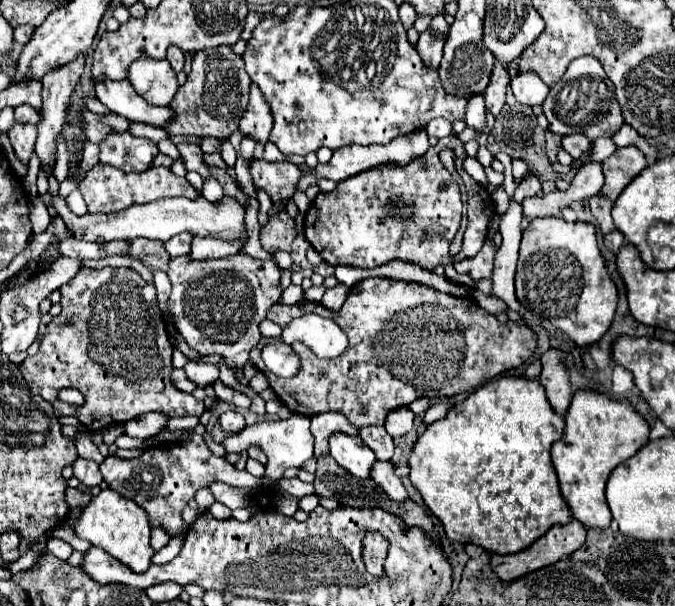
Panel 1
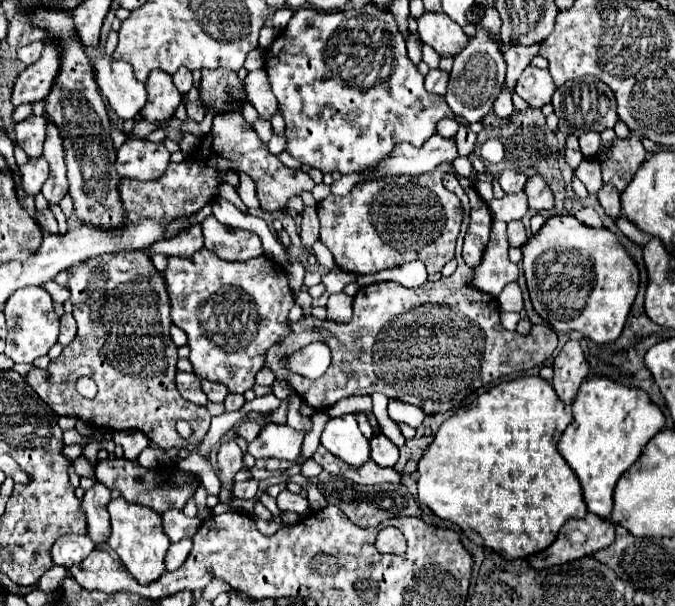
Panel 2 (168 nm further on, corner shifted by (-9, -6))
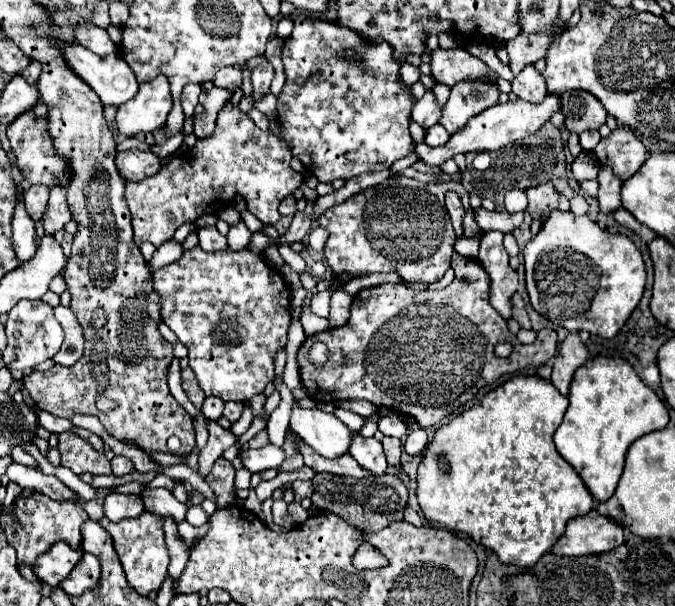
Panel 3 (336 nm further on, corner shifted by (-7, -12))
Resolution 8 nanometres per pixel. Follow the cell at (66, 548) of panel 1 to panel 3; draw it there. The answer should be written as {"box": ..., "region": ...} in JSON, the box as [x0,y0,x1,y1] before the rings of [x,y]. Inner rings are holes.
{"box":[33,542,81,586],"region":[[[57,542],[49,548],[49,552],[41,554],[35,564],[33,564],[33,572],[37,574],[37,578],[49,586],[57,586],[63,578],[69,576],[69,572],[75,568],[75,564],[81,560],[81,550],[69,548],[69,544],[65,542]]]}

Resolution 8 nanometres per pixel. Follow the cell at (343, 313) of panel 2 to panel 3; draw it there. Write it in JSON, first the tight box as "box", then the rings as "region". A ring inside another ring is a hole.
{"box":[329,290,353,326],"region":[[[335,290],[331,294],[331,314],[329,314],[329,324],[341,326],[349,320],[349,308],[351,308],[353,296],[349,296],[345,290]]]}

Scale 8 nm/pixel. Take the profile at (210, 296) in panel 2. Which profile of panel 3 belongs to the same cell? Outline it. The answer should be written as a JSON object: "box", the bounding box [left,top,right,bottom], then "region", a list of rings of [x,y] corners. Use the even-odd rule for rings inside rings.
{"box":[153,246,291,402],"region":[[[199,246],[185,250],[183,256],[153,274],[153,288],[161,298],[161,320],[175,332],[189,350],[189,366],[193,368],[201,390],[223,402],[245,402],[249,396],[261,394],[275,378],[275,354],[287,344],[287,328],[291,322],[289,286],[279,270],[271,268],[261,254],[251,250],[205,252]]]}

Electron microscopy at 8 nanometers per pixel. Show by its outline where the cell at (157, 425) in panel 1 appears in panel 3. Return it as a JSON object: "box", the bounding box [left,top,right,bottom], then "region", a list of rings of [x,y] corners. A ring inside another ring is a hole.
{"box":[111,456,135,476],"region":[[[115,456],[115,458],[111,460],[111,470],[113,470],[113,476],[125,476],[125,474],[133,472],[135,468],[133,468],[133,462],[131,462],[129,458],[125,458],[125,456]]]}

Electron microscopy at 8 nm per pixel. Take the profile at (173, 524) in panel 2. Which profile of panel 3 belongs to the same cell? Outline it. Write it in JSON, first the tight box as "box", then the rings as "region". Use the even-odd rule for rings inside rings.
{"box":[141,488,187,522],"region":[[[145,488],[141,492],[141,500],[145,504],[145,510],[153,510],[157,516],[173,516],[175,522],[181,522],[185,518],[185,512],[187,512],[187,504],[181,504],[169,490],[165,488],[155,488],[155,490],[149,490]]]}

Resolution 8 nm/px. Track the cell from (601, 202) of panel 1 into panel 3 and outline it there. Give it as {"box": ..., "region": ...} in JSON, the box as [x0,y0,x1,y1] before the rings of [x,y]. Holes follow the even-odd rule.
{"box":[599,164,621,212],"region":[[[603,164],[601,170],[599,170],[599,206],[601,206],[601,212],[615,212],[619,206],[621,206],[621,180],[613,174],[613,170]]]}

